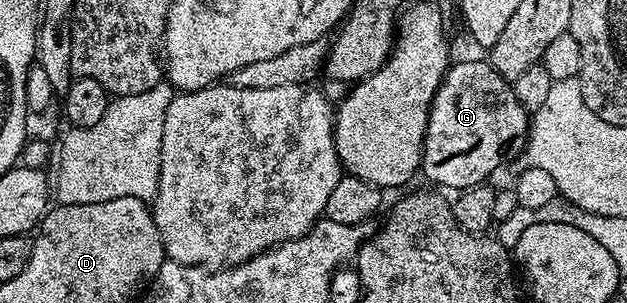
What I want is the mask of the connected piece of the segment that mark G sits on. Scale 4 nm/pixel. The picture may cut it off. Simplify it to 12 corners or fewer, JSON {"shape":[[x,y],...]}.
{"shape":[[485,59],[451,63],[421,175],[487,183],[528,113]]}

